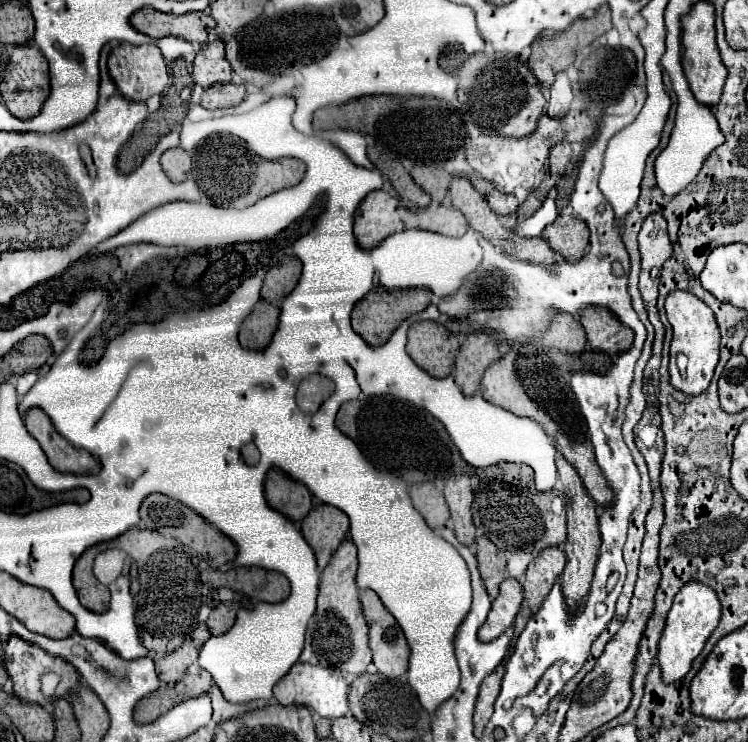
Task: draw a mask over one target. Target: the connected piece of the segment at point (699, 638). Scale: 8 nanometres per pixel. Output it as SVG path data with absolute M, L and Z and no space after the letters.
M688 583L688 585L684 585L684 589L678 591L678 595L674 597L674 605L668 613L668 621L662 631L662 637L658 643L658 653L656 653L656 661L662 671L662 681L666 681L666 683L680 681L690 671L692 661L700 655L706 639L716 629L720 615L722 615L720 601L718 601L714 589L700 585L700 583Z

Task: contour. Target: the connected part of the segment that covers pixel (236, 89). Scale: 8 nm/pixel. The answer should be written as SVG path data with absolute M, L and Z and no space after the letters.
M215 84L206 89L202 94L201 105L207 109L234 107L246 97L243 85Z

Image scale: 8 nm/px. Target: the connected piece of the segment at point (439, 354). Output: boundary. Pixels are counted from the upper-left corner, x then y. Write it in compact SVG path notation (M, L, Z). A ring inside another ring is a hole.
M418 321L408 329L406 351L416 365L432 377L446 377L452 373L458 347L458 337L442 323Z

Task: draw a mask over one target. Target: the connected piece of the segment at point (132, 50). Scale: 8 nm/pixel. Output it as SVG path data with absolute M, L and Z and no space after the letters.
M120 43L116 49L112 49L108 57L108 71L112 81L116 83L118 91L132 101L146 101L148 97L162 93L168 85L168 69L162 57L162 51L156 45L130 45Z

